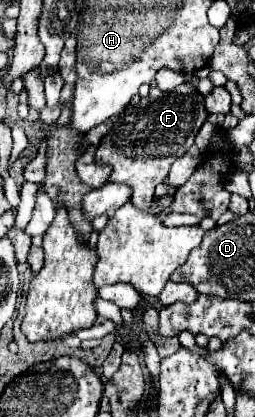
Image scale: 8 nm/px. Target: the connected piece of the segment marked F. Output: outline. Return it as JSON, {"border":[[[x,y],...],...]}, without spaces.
{"border":[[[183,82],[171,92],[161,92],[157,86],[153,86],[147,98],[141,98],[139,104],[127,106],[123,114],[119,114],[119,118],[113,122],[113,130],[109,130],[99,144],[95,160],[113,168],[111,182],[123,182],[133,188],[131,202],[137,208],[149,208],[155,186],[165,182],[171,164],[193,146],[195,134],[205,120],[205,98],[199,94],[195,84]]]}

